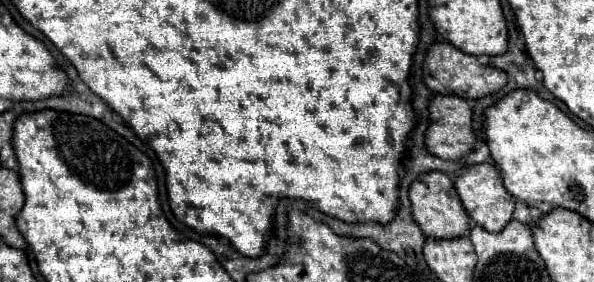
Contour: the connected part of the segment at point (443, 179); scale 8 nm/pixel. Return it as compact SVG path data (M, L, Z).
M430 171L430 173L420 173L416 177L416 181L412 181L410 189L408 189L408 199L412 205L412 219L414 223L424 231L426 237L460 237L464 233L468 233L470 227L470 219L454 191L452 179L446 173L440 171Z

